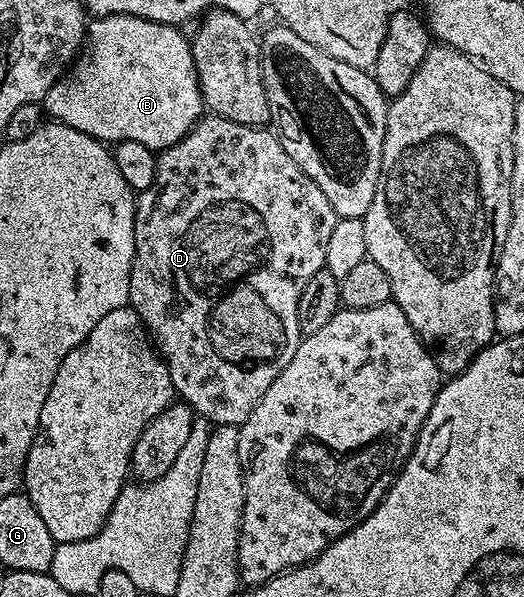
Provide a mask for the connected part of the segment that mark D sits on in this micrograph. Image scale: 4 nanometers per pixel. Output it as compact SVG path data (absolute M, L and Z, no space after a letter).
M206 114L198 119L196 125L166 151L157 155L155 181L151 181L151 189L140 192L136 196L135 209L135 253L133 254L133 268L131 269L131 285L129 286L128 306L136 311L145 330L149 332L160 356L164 359L167 369L171 373L174 392L200 418L209 420L210 424L222 427L237 427L245 423L247 417L259 405L263 393L271 389L271 381L291 365L291 357L295 357L295 349L302 341L299 329L299 297L303 293L307 281L315 277L325 266L327 245L331 232L337 224L337 214L323 194L323 189L283 149L280 138L268 126L252 127L239 125L239 121L225 119L221 115Z

